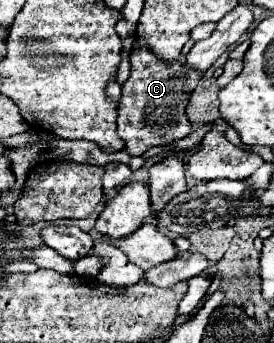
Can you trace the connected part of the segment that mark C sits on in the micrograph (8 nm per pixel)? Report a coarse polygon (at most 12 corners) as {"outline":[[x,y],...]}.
{"outline":[[134,44],[118,136],[140,156],[190,134],[204,72]]}

